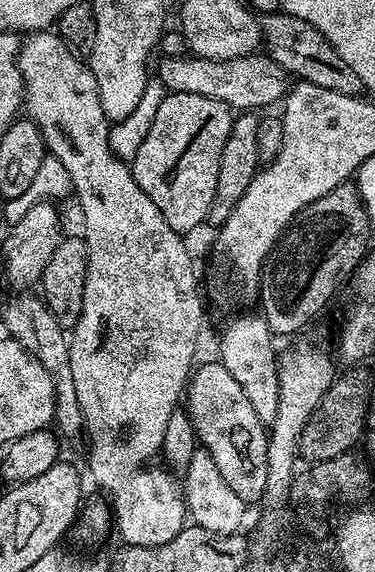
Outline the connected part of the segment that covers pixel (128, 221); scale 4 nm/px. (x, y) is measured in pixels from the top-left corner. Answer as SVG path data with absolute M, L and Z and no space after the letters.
M45 29L31 32L21 42L20 54L16 57L16 64L22 73L22 81L24 82L22 107L27 118L32 119L34 125L38 125L38 129L44 138L47 154L53 159L62 161L62 169L66 169L66 173L70 177L72 191L74 196L76 195L77 201L80 202L81 213L84 214L82 238L86 241L86 249L88 250L88 272L86 273L86 289L82 293L82 317L78 317L76 326L70 331L68 360L70 361L70 373L74 377L74 391L78 393L78 405L82 409L82 417L84 418L84 435L86 440L88 439L88 471L92 474L93 481L105 491L103 494L110 504L114 525L115 527L117 525L123 538L121 540L126 545L153 547L172 541L186 525L188 519L185 508L178 505L177 500L172 499L172 487L168 487L168 479L164 479L164 491L168 491L171 499L166 501L160 495L156 495L156 499L152 499L148 503L148 509L154 509L154 511L134 513L134 507L130 507L132 511L120 507L120 499L124 499L124 495L128 495L128 487L132 487L132 483L136 483L136 479L148 479L148 466L150 464L148 462L155 455L157 458L161 454L166 437L166 421L170 421L170 413L177 411L179 403L176 402L179 399L181 402L194 370L194 364L197 362L196 346L200 343L200 330L204 327L204 303L206 304L206 299L202 294L201 284L200 287L196 284L196 267L192 264L192 255L188 252L187 245L180 240L183 239L181 232L170 229L170 225L166 225L166 217L162 217L162 213L158 213L158 205L154 205L154 201L150 201L150 197L146 197L146 193L142 193L138 181L134 181L131 166L125 160L119 159L110 149L110 137L108 136L110 120L106 117L106 113L102 113L102 101L98 97L98 81L94 81L94 73L87 62L81 56L79 59L75 54L79 55L69 46L67 40L61 38L55 30Z

